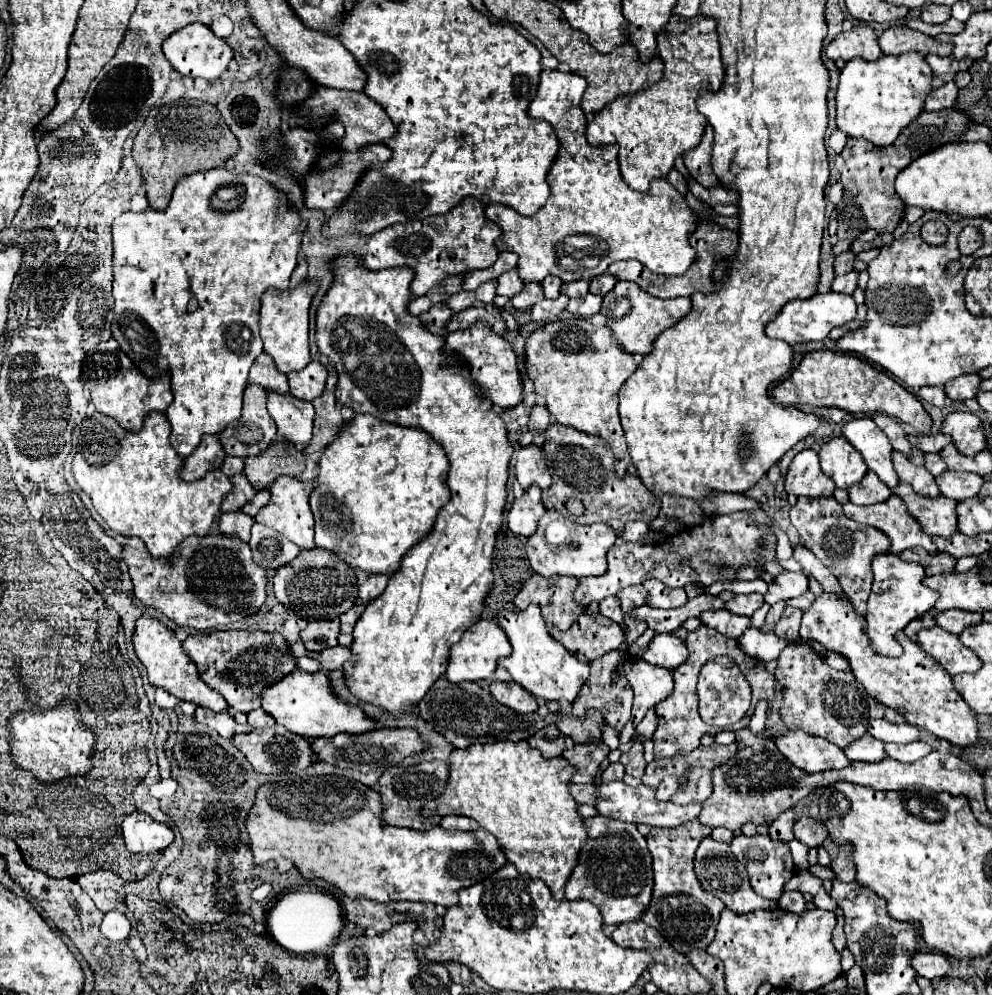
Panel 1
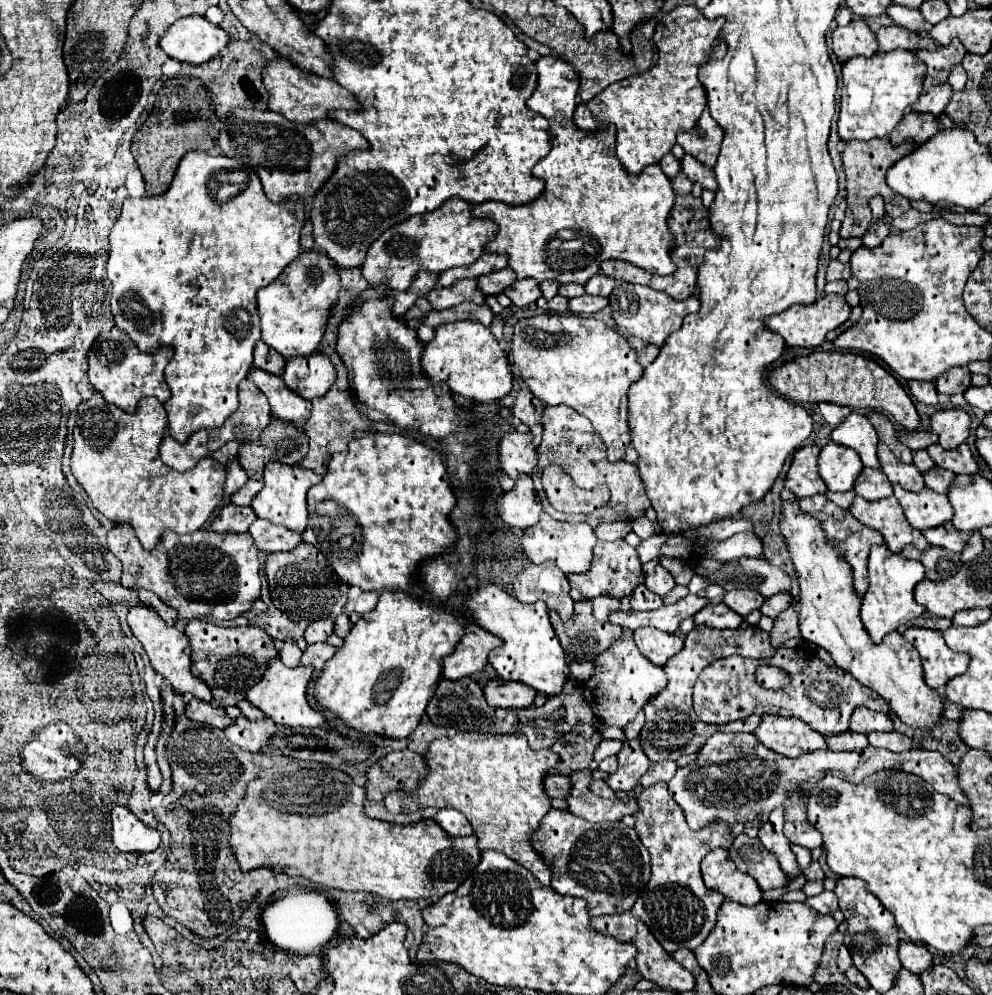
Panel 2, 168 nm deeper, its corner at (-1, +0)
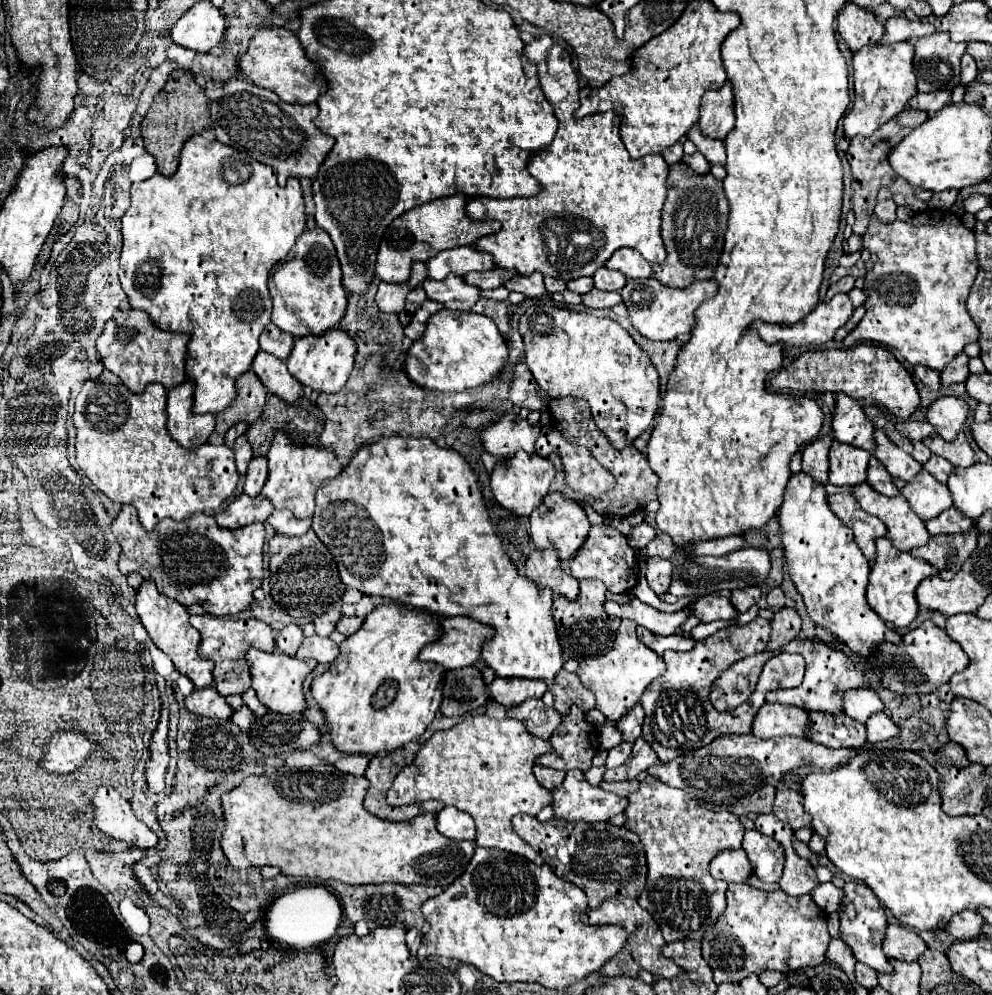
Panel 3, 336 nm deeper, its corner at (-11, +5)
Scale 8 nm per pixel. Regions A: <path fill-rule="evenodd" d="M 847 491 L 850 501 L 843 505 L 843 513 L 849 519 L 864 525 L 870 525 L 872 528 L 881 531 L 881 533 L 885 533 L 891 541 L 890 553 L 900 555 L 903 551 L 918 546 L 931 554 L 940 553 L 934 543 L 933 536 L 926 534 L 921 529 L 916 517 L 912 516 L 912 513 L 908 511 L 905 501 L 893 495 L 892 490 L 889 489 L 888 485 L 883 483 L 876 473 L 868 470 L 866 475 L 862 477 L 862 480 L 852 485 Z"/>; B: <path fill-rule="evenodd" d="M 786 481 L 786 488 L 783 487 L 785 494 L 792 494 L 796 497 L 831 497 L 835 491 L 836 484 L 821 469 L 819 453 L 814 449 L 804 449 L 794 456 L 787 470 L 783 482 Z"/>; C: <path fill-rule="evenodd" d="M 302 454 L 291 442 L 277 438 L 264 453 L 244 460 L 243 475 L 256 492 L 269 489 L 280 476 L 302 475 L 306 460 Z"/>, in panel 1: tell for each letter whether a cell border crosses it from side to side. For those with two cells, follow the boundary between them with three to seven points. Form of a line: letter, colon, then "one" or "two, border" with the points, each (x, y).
A: two, border (892, 495), (886, 500), (870, 505), (858, 505), (850, 501)
B: one
C: one

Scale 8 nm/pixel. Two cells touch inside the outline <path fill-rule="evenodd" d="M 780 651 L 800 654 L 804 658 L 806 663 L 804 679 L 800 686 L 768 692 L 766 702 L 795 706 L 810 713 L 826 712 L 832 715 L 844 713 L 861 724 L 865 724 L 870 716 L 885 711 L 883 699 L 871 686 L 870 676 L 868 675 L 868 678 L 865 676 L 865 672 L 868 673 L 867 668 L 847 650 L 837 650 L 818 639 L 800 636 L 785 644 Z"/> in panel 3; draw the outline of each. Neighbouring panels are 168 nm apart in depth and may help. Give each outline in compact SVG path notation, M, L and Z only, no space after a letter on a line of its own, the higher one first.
M800 636L785 644L780 651L800 654L804 658L806 663L804 679L800 686L768 692L766 702L795 706L810 713L826 712L838 715L844 713L845 692L871 686L870 676L868 675L868 678L865 676L865 672L868 673L867 668L847 650L837 650L818 639Z
M873 686L858 688L843 694L844 714L855 720L856 723L865 724L870 716L885 711L883 699Z

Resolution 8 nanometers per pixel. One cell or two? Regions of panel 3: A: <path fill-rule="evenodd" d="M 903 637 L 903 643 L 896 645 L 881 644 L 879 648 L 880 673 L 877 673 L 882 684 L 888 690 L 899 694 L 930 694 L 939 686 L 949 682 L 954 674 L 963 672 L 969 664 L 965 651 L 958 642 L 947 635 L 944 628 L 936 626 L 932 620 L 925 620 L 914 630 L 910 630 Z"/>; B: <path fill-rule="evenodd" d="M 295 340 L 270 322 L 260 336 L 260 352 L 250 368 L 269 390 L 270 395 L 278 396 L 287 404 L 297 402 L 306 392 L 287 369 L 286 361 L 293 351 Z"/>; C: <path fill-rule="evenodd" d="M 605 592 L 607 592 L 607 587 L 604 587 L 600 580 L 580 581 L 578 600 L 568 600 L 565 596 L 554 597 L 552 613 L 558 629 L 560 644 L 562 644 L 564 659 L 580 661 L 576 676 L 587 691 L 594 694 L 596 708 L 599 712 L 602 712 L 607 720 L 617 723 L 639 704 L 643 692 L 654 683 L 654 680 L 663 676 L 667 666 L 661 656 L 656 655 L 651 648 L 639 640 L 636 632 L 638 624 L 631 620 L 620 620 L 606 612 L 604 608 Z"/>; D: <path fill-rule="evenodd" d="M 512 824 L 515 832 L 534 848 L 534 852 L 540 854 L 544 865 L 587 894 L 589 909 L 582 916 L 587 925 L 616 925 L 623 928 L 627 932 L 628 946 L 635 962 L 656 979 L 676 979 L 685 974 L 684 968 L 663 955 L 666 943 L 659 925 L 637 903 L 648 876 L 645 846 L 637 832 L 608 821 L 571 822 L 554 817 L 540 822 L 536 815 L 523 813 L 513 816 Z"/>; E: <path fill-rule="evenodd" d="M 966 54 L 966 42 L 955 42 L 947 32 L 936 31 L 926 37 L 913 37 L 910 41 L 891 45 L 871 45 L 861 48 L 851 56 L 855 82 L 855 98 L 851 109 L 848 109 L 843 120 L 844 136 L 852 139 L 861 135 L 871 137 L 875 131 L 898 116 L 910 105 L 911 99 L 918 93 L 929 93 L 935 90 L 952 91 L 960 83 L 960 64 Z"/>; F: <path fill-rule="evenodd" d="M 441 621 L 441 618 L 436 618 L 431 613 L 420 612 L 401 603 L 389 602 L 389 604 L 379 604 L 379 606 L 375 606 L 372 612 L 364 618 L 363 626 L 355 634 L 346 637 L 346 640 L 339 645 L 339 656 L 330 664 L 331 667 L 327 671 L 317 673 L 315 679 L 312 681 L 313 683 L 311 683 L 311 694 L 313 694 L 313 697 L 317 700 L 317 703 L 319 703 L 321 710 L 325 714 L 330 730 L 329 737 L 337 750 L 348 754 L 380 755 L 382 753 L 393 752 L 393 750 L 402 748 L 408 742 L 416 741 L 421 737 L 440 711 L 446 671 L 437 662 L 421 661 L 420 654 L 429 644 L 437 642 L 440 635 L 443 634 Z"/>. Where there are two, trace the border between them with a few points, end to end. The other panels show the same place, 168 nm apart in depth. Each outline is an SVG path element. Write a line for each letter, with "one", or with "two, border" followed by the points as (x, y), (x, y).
A: one
B: two, border (260, 350), (263, 349), (285, 361)
C: two, border (622, 620), (616, 629), (613, 644), (607, 651), (602, 655), (583, 658), (580, 661)
D: two, border (636, 899), (616, 895), (613, 898), (607, 899), (596, 908), (589, 909)
E: two, border (910, 41), (914, 48), (913, 67), (916, 74), (918, 92)
F: one

